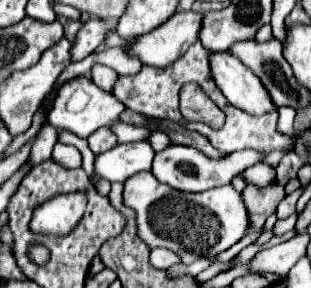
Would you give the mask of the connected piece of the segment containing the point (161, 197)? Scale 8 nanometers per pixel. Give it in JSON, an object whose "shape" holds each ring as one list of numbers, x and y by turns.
{"shape":[[136,173,124,183,124,203,138,215,140,239,144,239,150,249,166,247,176,251,186,265,200,257,218,255,230,249,250,227,242,195,232,185,222,185,202,193,180,193,156,183,152,173]]}

